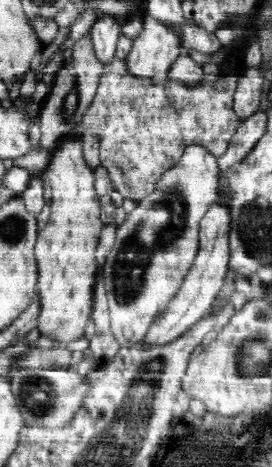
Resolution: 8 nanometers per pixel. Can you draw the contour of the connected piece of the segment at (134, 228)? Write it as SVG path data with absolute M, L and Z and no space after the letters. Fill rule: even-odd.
M190 142L174 167L163 171L156 179L152 191L138 199L137 206L126 216L115 233L114 245L104 264L104 284L109 302L110 336L116 346L132 346L149 335L156 319L166 311L178 293L184 278L199 251L200 221L214 205L220 185L220 164L214 150L198 142Z

